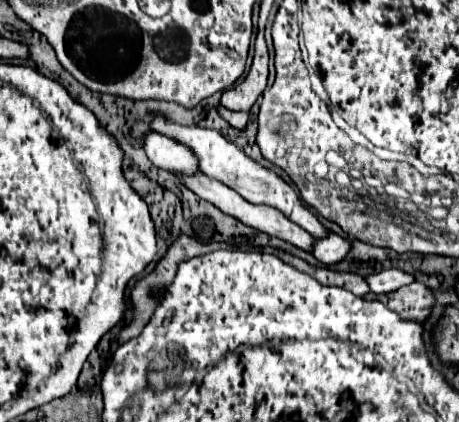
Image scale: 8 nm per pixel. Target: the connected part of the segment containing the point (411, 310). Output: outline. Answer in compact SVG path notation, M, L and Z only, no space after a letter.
M414 282L412 286L406 286L406 288L400 288L392 294L368 294L364 298L378 298L380 302L384 302L390 310L394 312L400 312L402 316L410 316L410 318L418 318L420 322L428 320L430 314L432 314L432 308L434 308L434 296L432 296L432 290L426 288L424 284L420 282Z

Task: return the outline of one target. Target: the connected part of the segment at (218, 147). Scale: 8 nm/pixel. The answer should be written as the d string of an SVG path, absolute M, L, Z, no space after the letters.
M156 114L156 118L150 122L150 130L152 132L158 132L158 134L164 134L164 136L168 136L168 138L184 144L184 146L188 146L192 152L196 152L198 166L200 166L200 170L206 176L224 182L228 188L236 190L248 202L252 202L252 204L266 204L266 206L272 206L276 210L280 210L286 218L290 218L294 224L302 226L314 238L326 238L328 236L328 228L324 228L318 222L318 218L302 204L302 200L298 198L298 194L294 192L294 188L288 182L284 182L272 170L256 164L238 146L234 146L232 142L228 142L218 130L202 128L202 126L196 126L196 124L184 126L184 124L178 124L178 122L168 120L164 114Z

